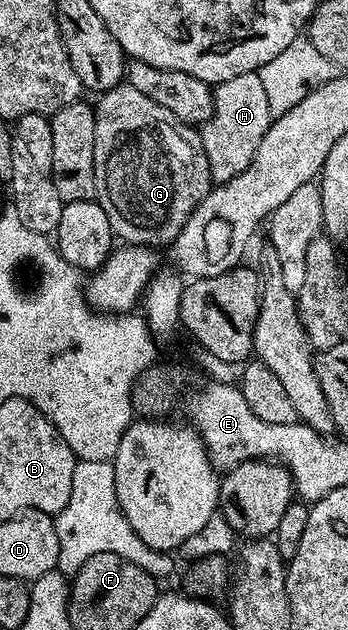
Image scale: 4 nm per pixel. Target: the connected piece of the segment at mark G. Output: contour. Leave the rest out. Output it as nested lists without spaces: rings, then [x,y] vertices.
[[[122,81],[121,84],[109,91],[100,92],[98,99],[101,100],[96,100],[93,109],[95,113],[95,189],[97,190],[95,201],[101,206],[103,213],[107,213],[107,221],[111,221],[111,229],[118,240],[129,245],[172,244],[173,238],[183,229],[187,217],[191,217],[191,213],[200,205],[203,197],[207,197],[215,186],[213,174],[207,165],[207,153],[203,149],[200,130],[196,126],[179,121],[179,117],[175,117],[175,113],[171,113],[171,109],[163,109],[163,105],[151,101],[151,97],[147,97],[147,93],[139,93],[139,89],[132,87],[128,81]]]

